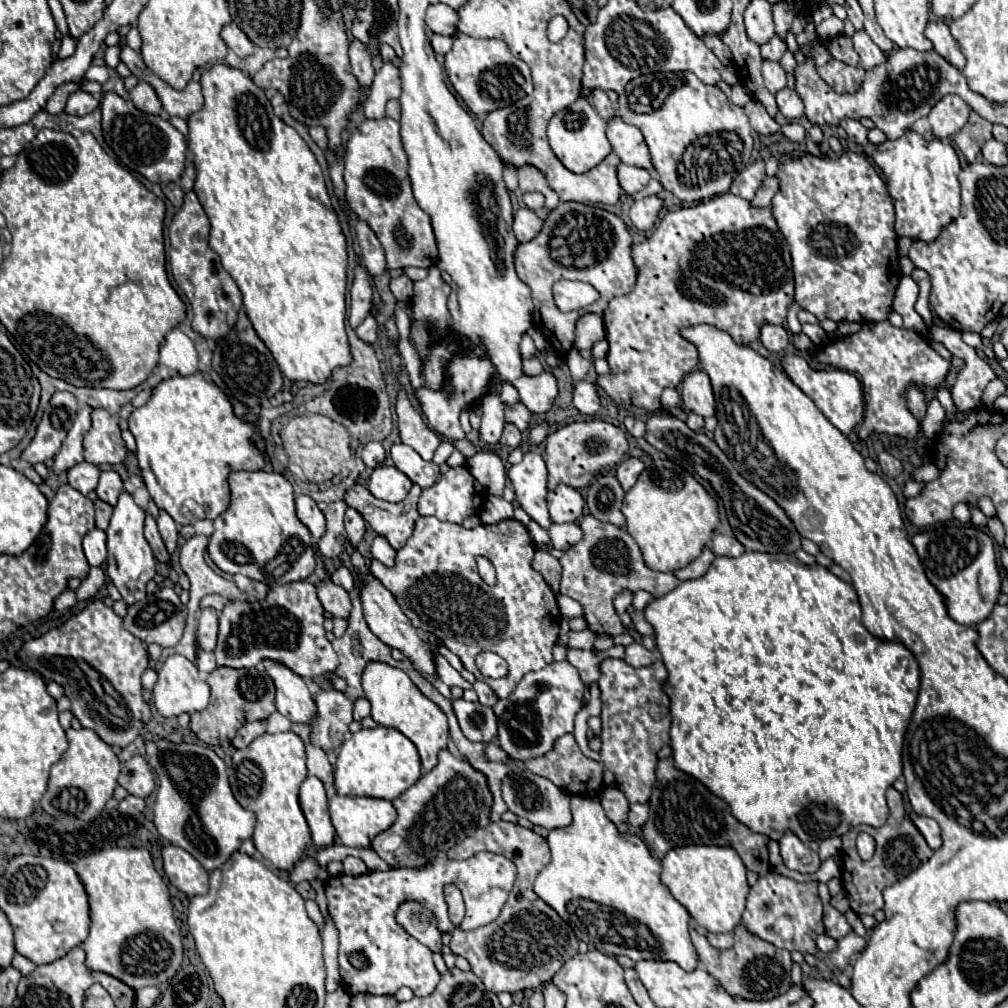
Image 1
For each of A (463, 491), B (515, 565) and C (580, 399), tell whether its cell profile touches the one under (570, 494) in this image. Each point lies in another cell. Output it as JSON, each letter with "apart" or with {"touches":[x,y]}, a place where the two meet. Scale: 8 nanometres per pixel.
{"A":"apart","B":"apart","C":"apart"}

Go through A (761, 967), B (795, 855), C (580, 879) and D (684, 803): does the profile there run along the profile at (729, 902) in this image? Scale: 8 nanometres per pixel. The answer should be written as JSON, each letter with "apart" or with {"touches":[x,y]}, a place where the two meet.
{"A":{"touches":[736,926]},"B":"apart","C":{"touches":[672,894]},"D":{"touches":[718,846]}}

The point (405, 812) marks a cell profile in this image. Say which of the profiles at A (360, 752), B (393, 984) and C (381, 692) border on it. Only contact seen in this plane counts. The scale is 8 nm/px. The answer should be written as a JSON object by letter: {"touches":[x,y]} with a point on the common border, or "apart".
{"A":{"touches":[407,788]},"B":{"touches":[418,865]},"C":{"touches":[437,760]}}

